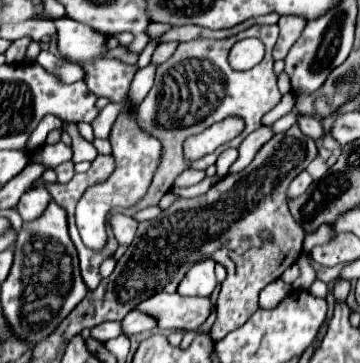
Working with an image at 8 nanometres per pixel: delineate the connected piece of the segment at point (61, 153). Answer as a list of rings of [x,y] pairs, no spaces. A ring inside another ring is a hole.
[[[58,142],[58,144],[52,144],[52,146],[44,146],[42,154],[36,154],[32,160],[34,162],[44,162],[46,166],[56,168],[62,162],[72,160],[72,146],[68,146],[64,142]]]

